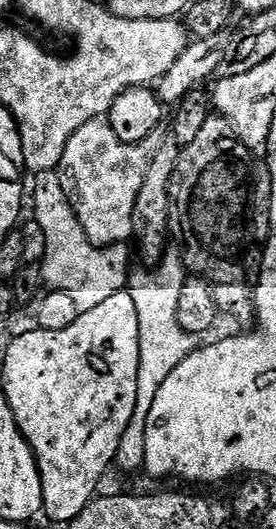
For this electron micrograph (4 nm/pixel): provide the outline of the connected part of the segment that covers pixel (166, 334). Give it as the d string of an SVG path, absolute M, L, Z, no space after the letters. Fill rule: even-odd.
M167 253L162 256L161 263L143 283L129 288L132 301L136 301L136 317L140 321L140 373L138 374L138 396L136 397L136 413L132 413L132 421L128 429L124 429L124 437L118 446L113 461L115 468L121 467L126 475L133 471L141 472L145 463L145 430L148 429L148 415L156 402L156 393L160 393L160 385L168 381L172 369L181 365L194 350L195 336L182 328L178 320L180 309L180 293L184 289L188 272L182 256L178 253Z

